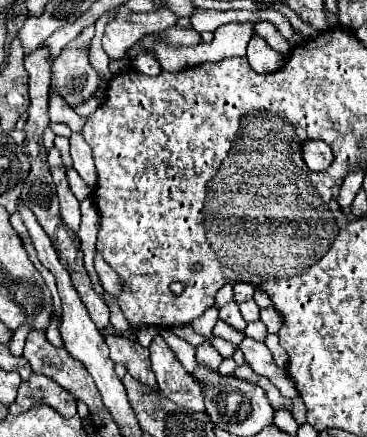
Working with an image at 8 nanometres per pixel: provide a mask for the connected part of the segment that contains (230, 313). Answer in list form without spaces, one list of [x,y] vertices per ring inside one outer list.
[[[229,301],[229,303],[225,303],[219,309],[219,319],[223,319],[225,323],[229,323],[231,327],[235,327],[239,331],[245,331],[245,325],[247,323],[245,323],[245,319],[243,319],[243,315],[239,311],[239,305],[235,301]]]

